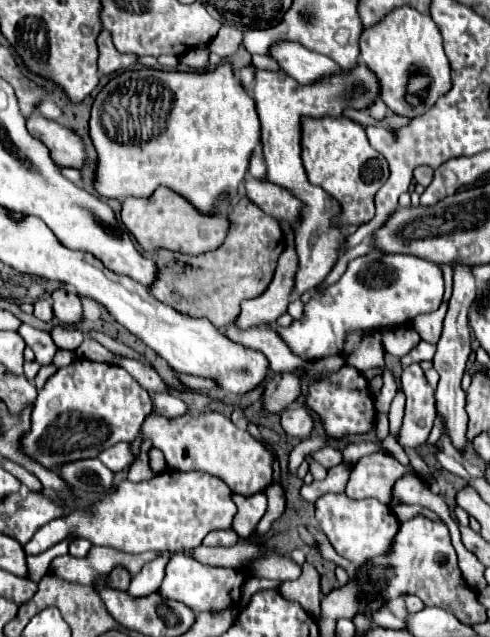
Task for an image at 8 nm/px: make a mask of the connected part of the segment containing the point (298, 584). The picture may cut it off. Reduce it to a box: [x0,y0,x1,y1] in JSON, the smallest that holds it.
[277,564,321,618]

